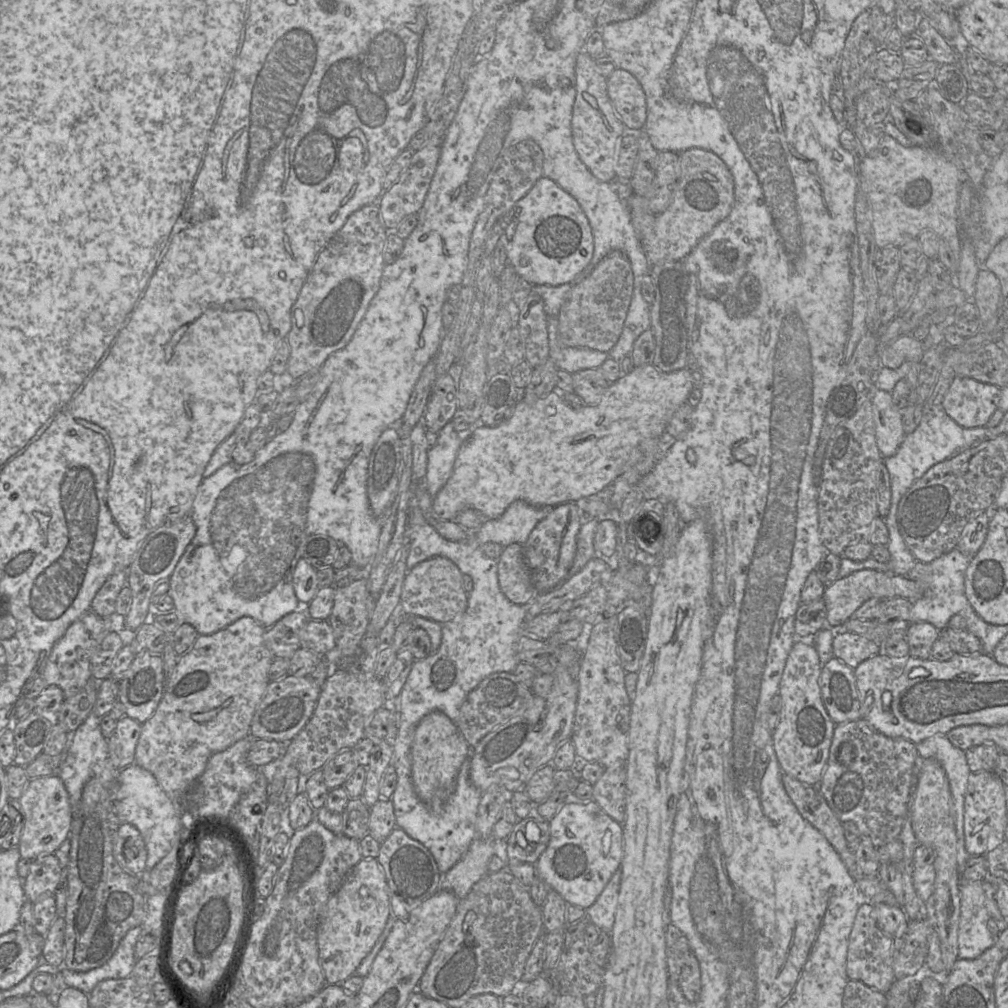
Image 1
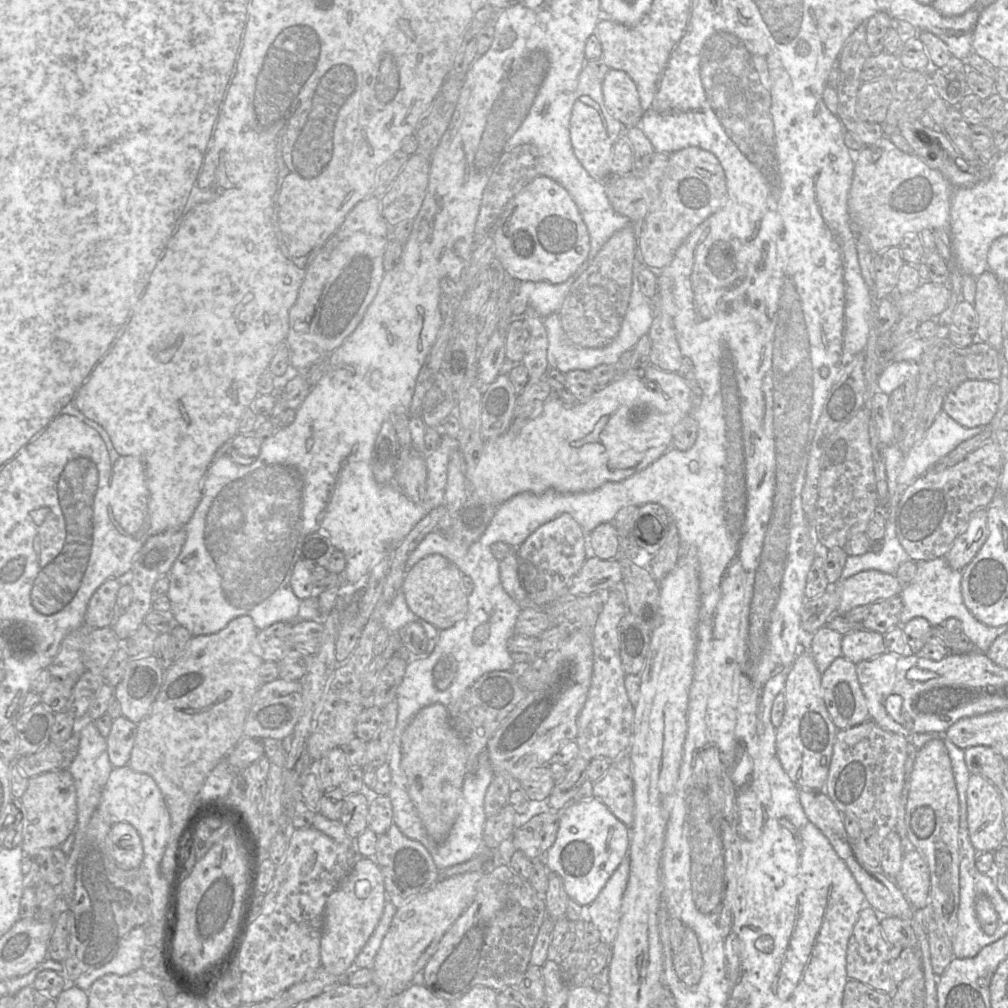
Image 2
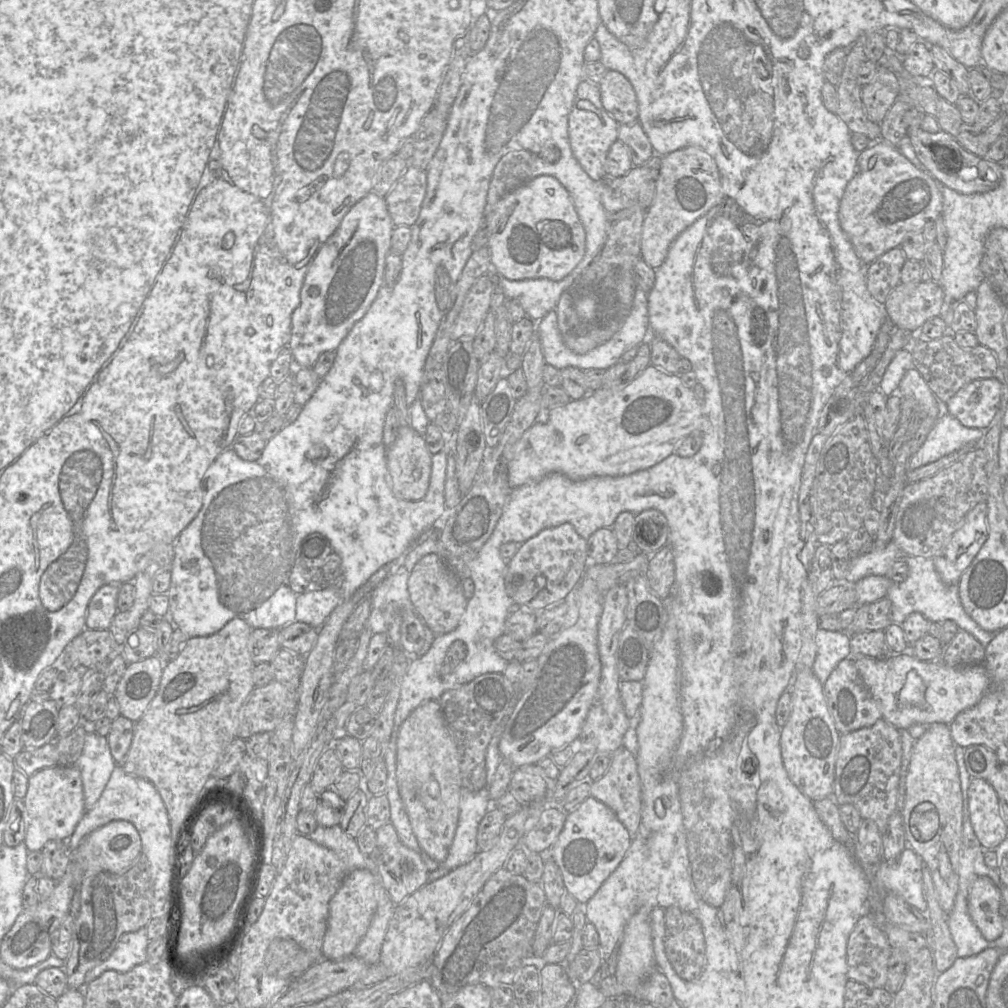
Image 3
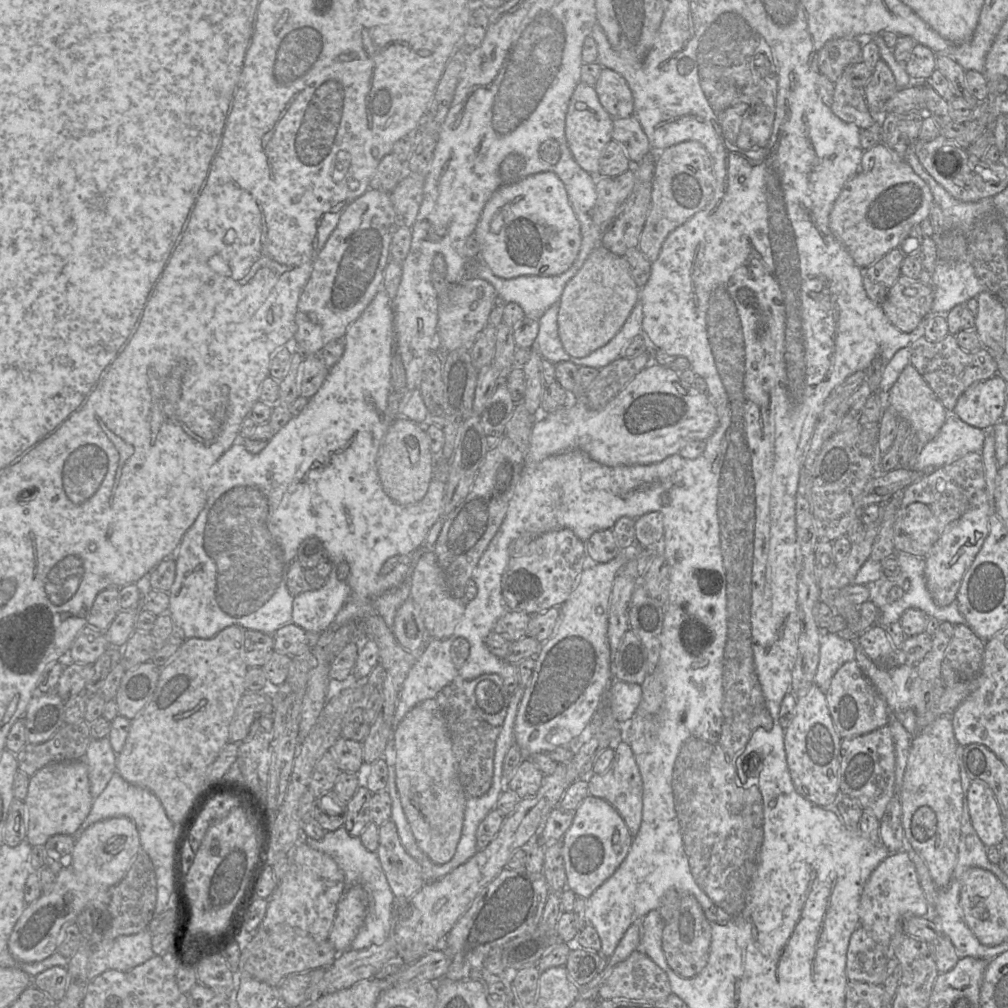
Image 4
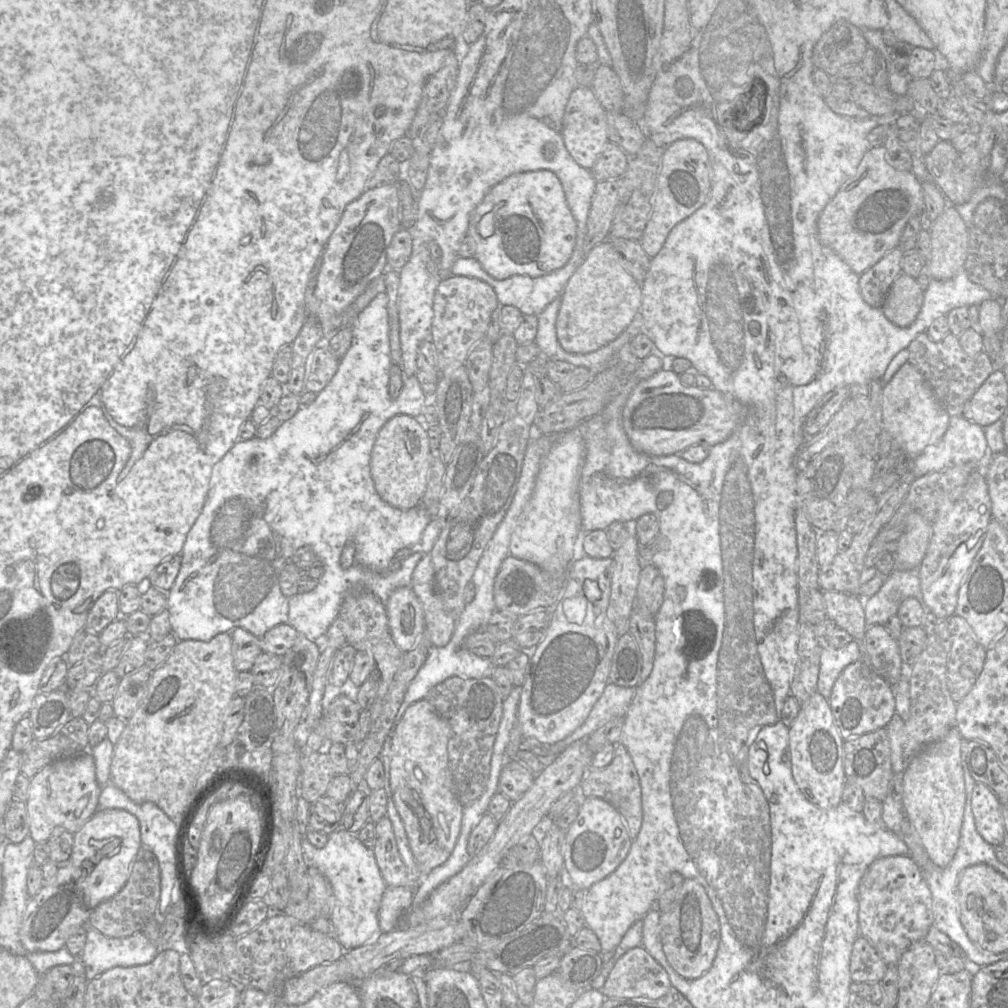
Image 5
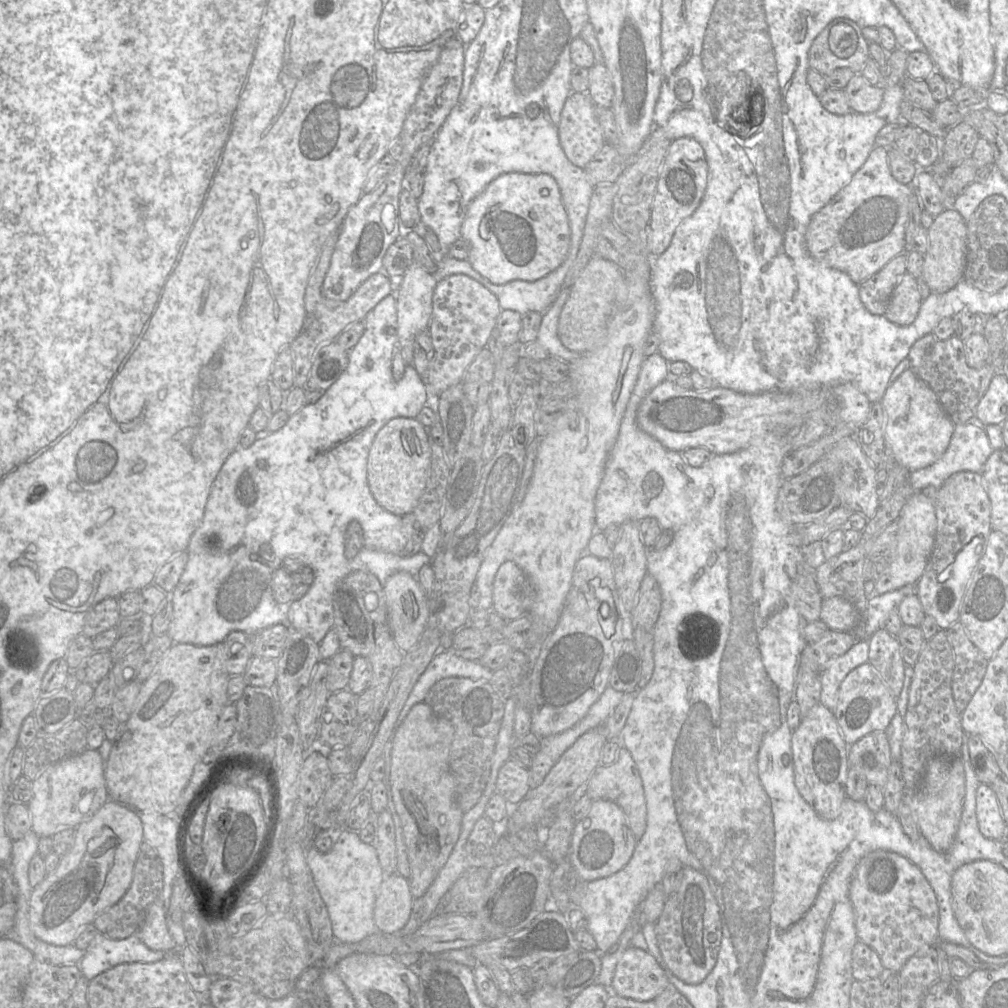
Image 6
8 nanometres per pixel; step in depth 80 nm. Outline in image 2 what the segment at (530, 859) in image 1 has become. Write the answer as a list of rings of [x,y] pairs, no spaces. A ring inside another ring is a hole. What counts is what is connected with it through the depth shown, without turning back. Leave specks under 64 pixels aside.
[[[550,810],[539,815],[535,815],[526,823],[516,828],[511,837],[516,850],[522,851],[529,859],[542,859],[548,849],[555,842],[560,823],[560,813]]]

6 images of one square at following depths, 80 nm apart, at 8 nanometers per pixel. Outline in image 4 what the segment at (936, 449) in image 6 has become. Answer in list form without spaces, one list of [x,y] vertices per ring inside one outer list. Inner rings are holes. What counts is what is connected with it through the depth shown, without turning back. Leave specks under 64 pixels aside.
[[[911,363],[902,370],[892,388],[885,395],[885,402],[899,418],[910,423],[922,444],[926,444],[937,435],[947,417],[947,409]]]

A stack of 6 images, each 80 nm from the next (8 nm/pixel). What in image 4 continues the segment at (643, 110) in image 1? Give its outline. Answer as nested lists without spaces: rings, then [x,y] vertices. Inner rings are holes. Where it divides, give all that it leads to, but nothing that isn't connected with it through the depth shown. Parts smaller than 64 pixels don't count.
[[[603,67],[594,87],[601,105],[613,119],[634,115],[632,91],[619,73]]]

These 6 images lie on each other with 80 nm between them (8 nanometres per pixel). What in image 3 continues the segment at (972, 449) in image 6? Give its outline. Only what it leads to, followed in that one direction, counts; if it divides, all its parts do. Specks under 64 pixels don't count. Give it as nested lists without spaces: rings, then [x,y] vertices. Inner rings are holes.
[[[943,412],[934,423],[924,443],[908,462],[908,471],[935,462],[964,447],[980,445],[984,430],[962,425],[955,417]]]

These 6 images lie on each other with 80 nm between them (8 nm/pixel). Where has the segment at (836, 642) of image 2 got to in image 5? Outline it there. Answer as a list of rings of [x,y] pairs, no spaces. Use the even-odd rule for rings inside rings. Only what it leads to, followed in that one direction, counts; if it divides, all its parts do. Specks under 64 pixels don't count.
[[[854,640],[837,649],[821,645],[817,691],[828,700],[834,683],[844,668],[860,659],[859,646]]]

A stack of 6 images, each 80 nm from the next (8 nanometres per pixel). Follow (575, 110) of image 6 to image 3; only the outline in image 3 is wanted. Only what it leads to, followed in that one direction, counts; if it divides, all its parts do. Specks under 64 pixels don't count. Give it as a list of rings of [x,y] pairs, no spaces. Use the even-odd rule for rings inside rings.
[[[583,79],[568,117],[568,135],[572,153],[587,175],[599,181],[605,174],[605,160],[612,144],[618,140],[619,123],[604,109],[599,85]]]

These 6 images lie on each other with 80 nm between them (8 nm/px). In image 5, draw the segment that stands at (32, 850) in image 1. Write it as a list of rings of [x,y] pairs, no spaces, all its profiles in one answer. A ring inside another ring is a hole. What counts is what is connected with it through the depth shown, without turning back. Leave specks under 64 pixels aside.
[[[89,751],[45,766],[30,779],[25,801],[29,836],[35,843],[40,843],[47,842],[57,828],[64,828],[71,833],[77,832],[97,811],[100,793],[94,758]]]

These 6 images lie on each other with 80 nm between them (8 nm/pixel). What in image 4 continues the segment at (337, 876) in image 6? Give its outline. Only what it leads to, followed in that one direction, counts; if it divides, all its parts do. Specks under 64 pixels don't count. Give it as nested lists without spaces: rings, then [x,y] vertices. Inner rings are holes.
[[[343,827],[327,831],[319,840],[302,836],[302,841],[305,841],[309,847],[326,853],[336,862],[344,874],[346,889],[353,885],[361,885],[367,894],[368,906],[365,919],[350,948],[362,950],[371,945],[382,945],[389,937],[392,927],[395,897],[390,890],[376,852],[367,850],[359,837],[350,836]]]

